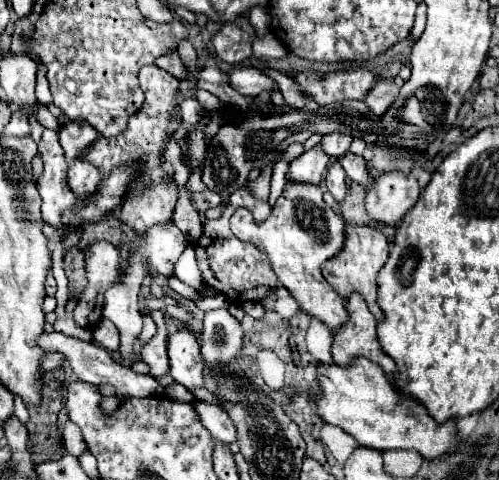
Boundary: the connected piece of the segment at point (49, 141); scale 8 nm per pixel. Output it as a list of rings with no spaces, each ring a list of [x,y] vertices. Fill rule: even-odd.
[[[45,129],[39,141],[39,155],[45,163],[45,169],[37,179],[37,189],[43,199],[43,219],[59,233],[65,233],[67,227],[63,225],[63,213],[75,209],[77,197],[67,185],[67,161],[63,157],[59,135],[55,131]]]

